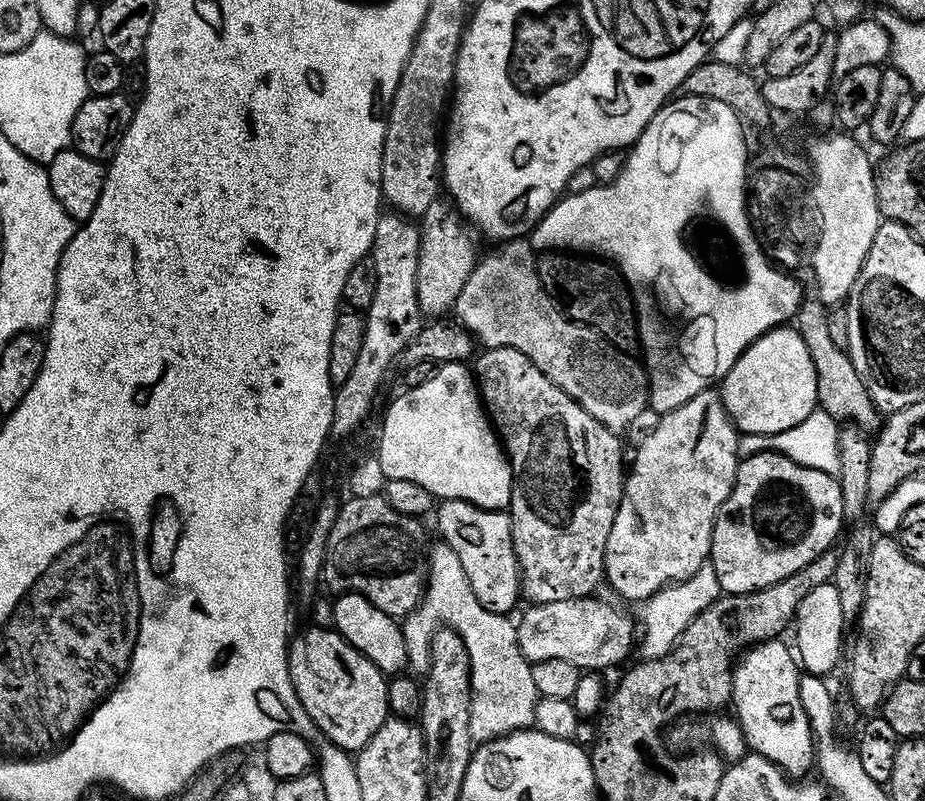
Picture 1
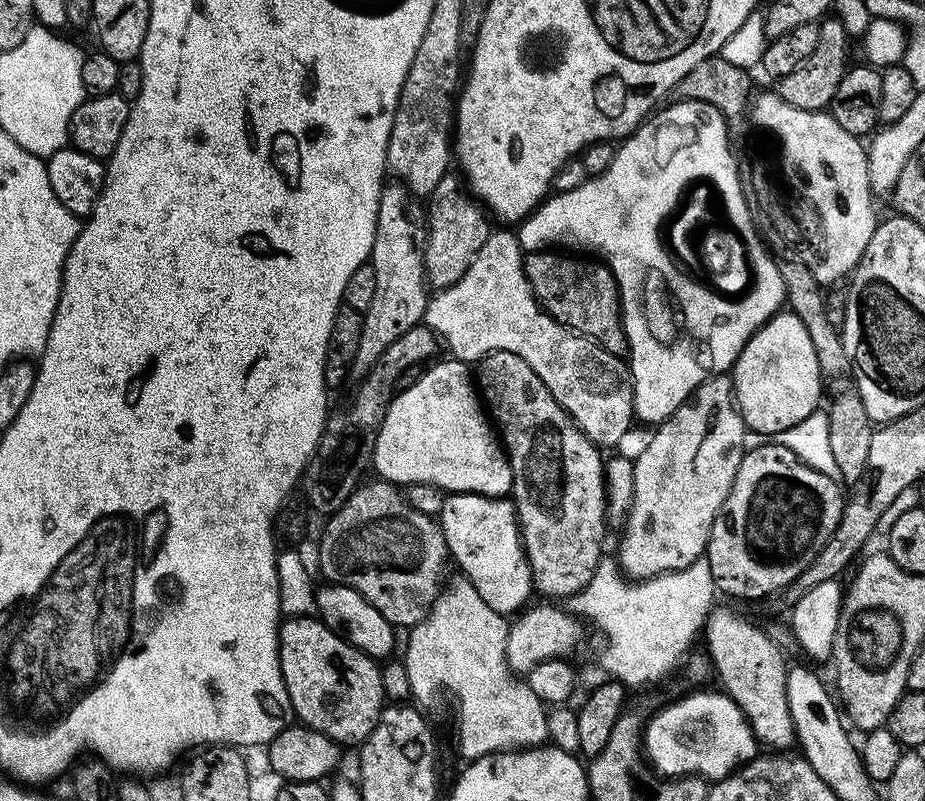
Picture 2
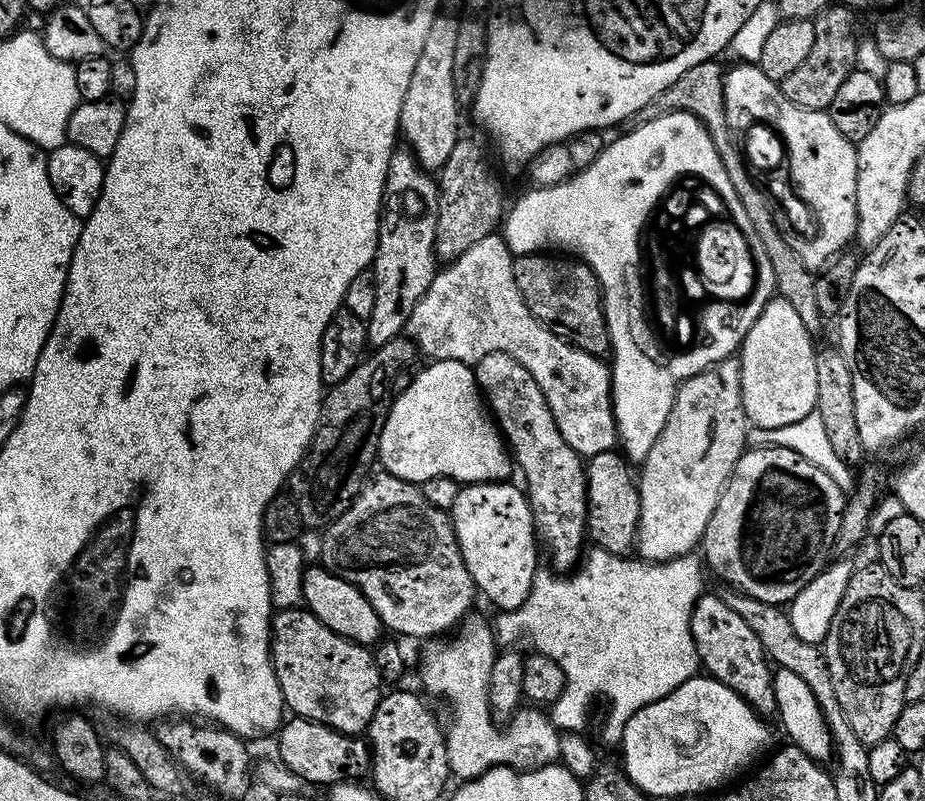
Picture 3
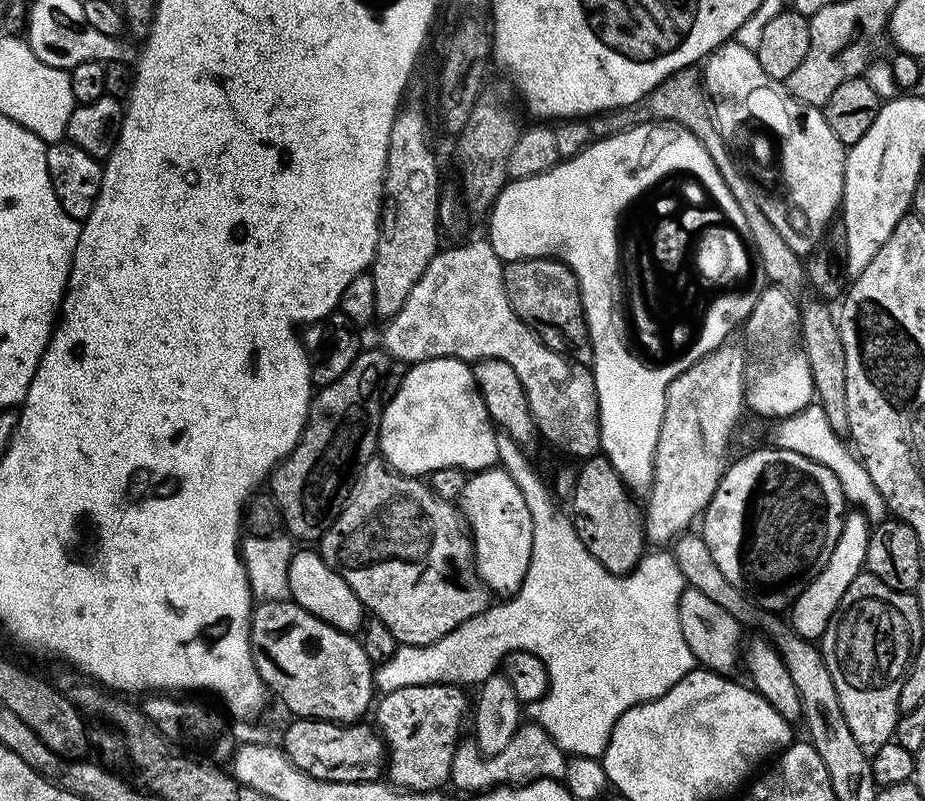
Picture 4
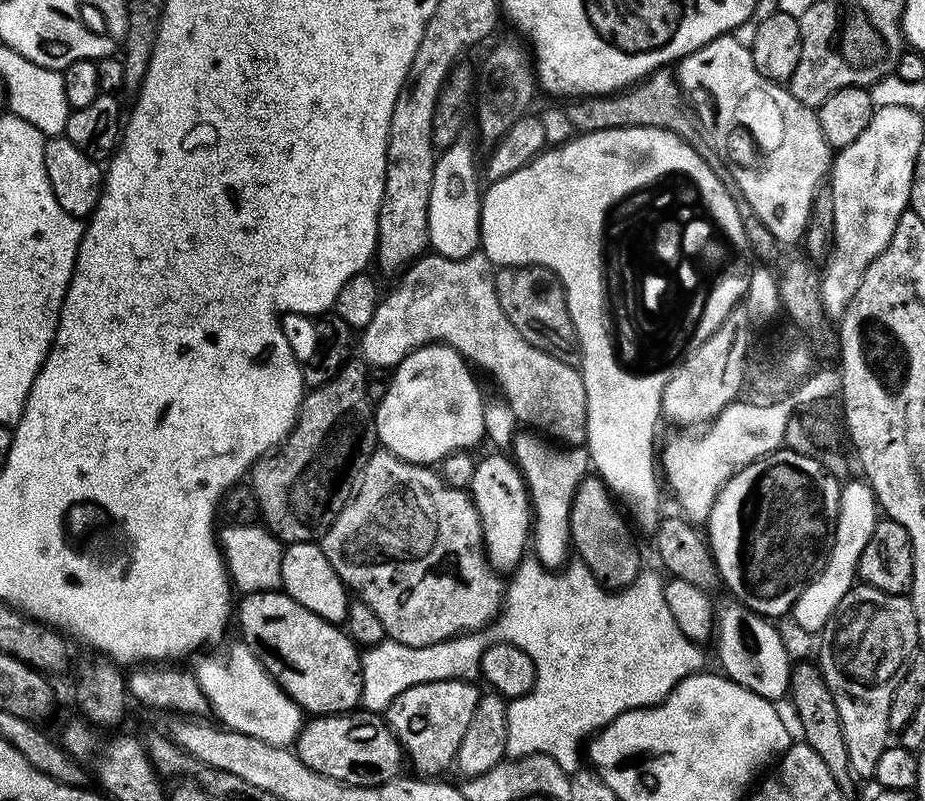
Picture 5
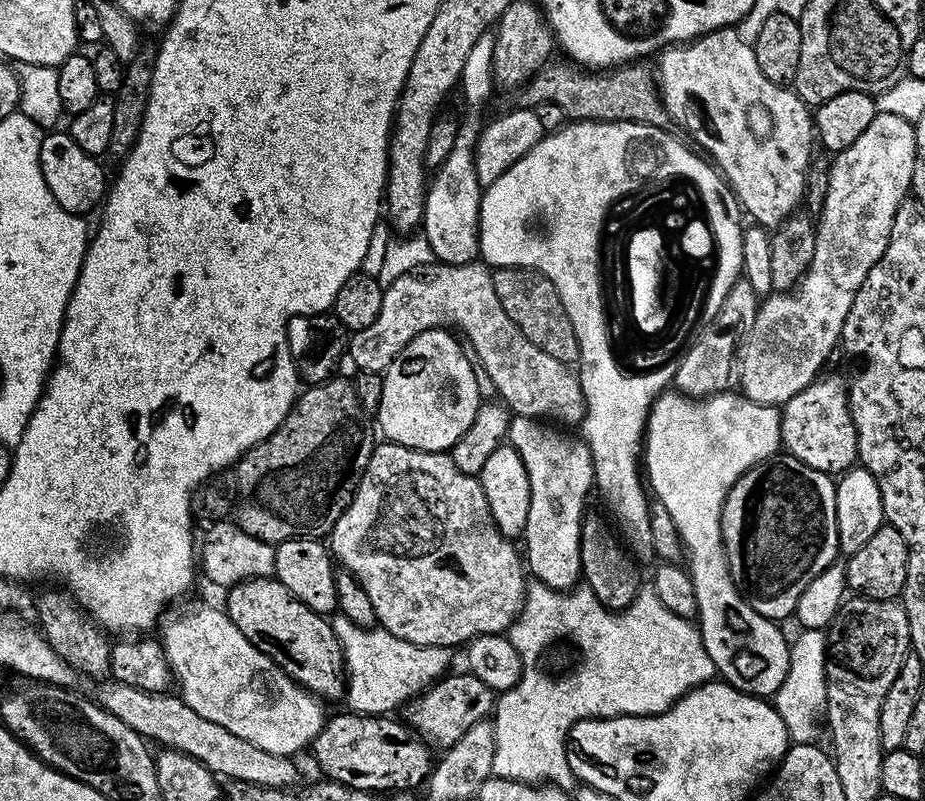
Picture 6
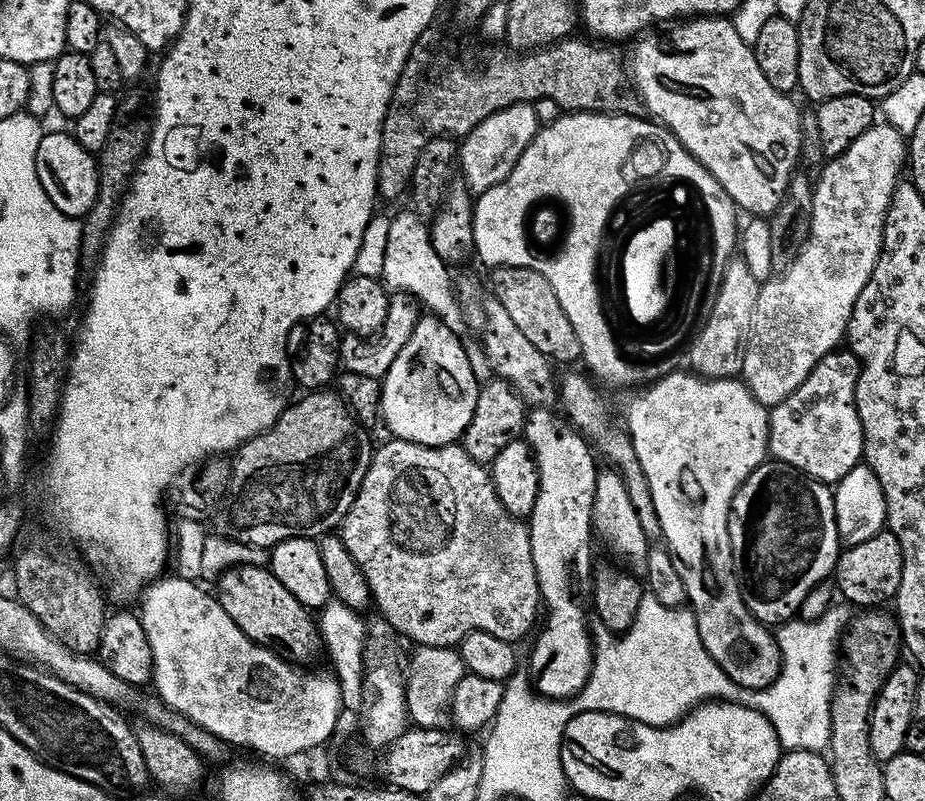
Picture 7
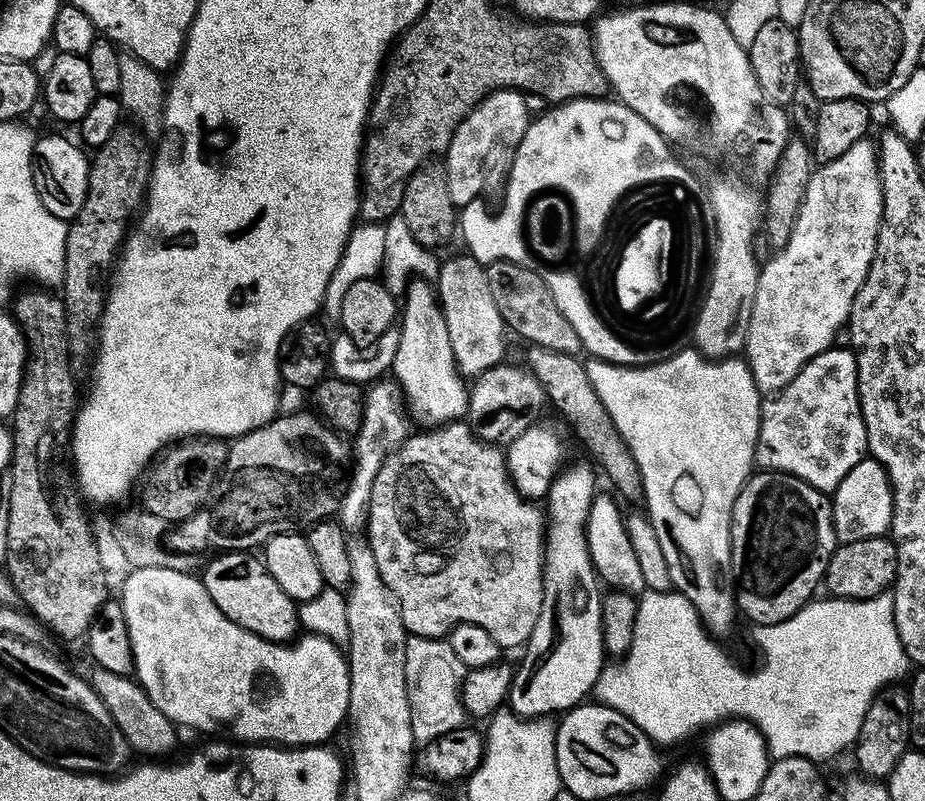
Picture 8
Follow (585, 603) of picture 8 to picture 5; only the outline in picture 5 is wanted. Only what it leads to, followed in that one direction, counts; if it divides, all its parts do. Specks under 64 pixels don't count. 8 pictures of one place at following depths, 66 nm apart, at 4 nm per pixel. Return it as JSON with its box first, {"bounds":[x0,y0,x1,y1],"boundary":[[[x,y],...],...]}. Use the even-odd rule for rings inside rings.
{"bounds":[510,430,591,569],"boundary":[[[520,430],[512,437],[510,450],[524,475],[533,507],[532,548],[536,550],[535,557],[545,568],[559,569],[570,556],[569,514],[574,494],[591,467],[587,449],[582,446],[562,447],[537,433]]]}

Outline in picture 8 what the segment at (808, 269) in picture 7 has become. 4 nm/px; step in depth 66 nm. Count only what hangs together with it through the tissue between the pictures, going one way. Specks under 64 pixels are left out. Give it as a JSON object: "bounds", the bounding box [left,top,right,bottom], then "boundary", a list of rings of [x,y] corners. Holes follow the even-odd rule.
{"bounds":[743,138,882,394],"boundary":[[[865,138],[854,142],[854,146],[850,146],[842,158],[834,158],[813,171],[806,186],[806,198],[802,198],[802,206],[790,234],[790,242],[786,242],[786,246],[773,255],[776,257],[760,269],[743,355],[761,393],[775,394],[785,388],[802,370],[802,366],[833,347],[835,340],[832,339],[847,325],[854,298],[872,265],[882,222],[878,148],[870,141]]]}

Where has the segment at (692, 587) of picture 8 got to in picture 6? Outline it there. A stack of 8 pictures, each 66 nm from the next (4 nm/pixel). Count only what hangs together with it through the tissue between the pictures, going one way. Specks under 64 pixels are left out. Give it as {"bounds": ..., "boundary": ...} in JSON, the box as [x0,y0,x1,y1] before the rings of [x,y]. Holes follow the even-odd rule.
{"bounds":[642,390,790,698],"boundary":[[[679,390],[661,392],[652,403],[646,435],[642,441],[642,464],[646,469],[647,487],[651,495],[666,506],[683,544],[686,571],[694,586],[696,616],[706,654],[710,654],[723,683],[761,698],[775,697],[776,691],[782,686],[790,666],[790,640],[784,637],[780,629],[783,627],[777,621],[758,614],[738,590],[728,569],[720,519],[724,500],[738,478],[745,476],[755,464],[777,455],[781,444],[780,408],[750,402],[736,390],[717,392],[703,398],[685,396]]]}

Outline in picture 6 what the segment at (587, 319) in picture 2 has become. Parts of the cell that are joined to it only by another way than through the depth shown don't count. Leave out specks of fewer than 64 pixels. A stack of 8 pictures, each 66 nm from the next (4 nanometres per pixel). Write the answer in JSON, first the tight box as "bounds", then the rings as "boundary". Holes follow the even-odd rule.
{"bounds":[492,268,580,366],"boundary":[[[498,268],[493,271],[492,281],[502,310],[510,314],[510,322],[522,330],[527,340],[534,342],[538,350],[550,354],[550,358],[558,358],[558,362],[572,366],[579,361],[580,347],[570,314],[566,314],[566,306],[562,306],[562,298],[558,298],[558,290],[554,290],[550,278],[534,268]]]}

